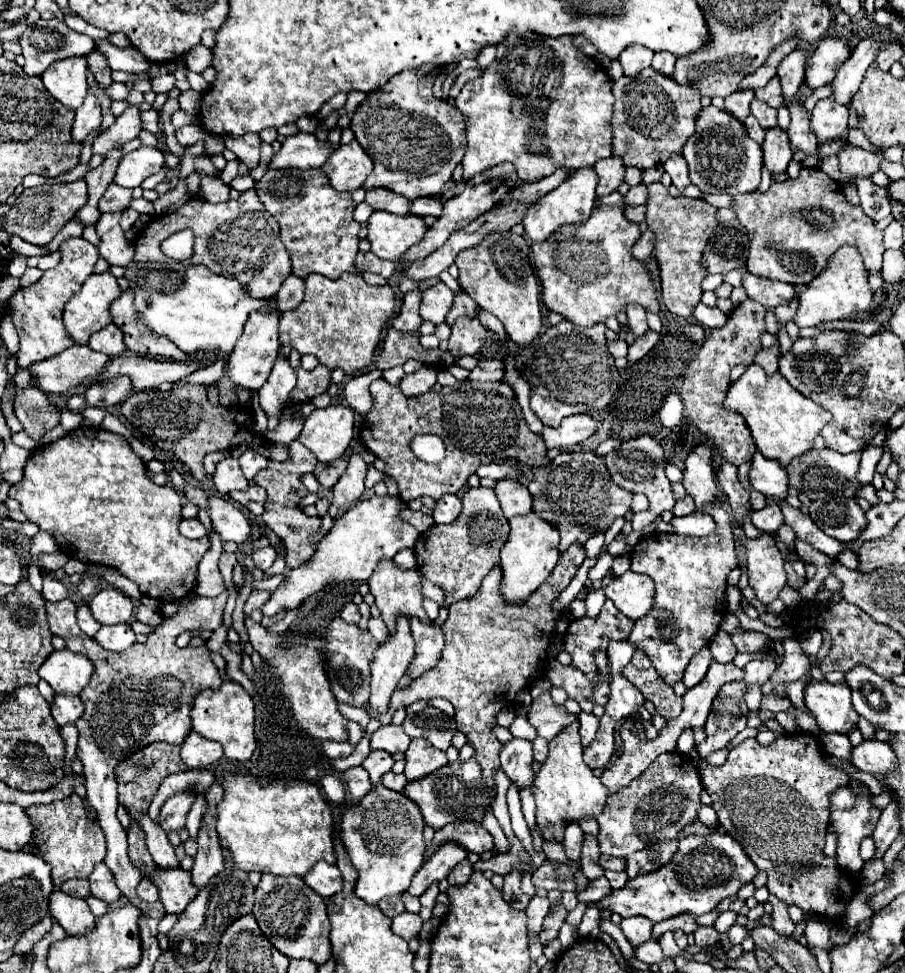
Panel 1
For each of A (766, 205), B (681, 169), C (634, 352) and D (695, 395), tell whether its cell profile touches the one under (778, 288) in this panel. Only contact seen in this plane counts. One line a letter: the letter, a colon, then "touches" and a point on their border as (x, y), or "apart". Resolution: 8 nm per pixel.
A: touches (773, 279)
B: apart
C: apart
D: touches (759, 303)

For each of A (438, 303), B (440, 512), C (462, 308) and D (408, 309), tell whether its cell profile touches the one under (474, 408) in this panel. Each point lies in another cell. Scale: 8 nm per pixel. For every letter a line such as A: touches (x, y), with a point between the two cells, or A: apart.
A: apart
B: touches (448, 493)
C: apart
D: apart

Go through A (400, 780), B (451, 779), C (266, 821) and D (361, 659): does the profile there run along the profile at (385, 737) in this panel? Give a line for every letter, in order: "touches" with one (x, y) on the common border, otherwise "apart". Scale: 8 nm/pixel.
A: apart
B: apart
C: apart
D: apart

